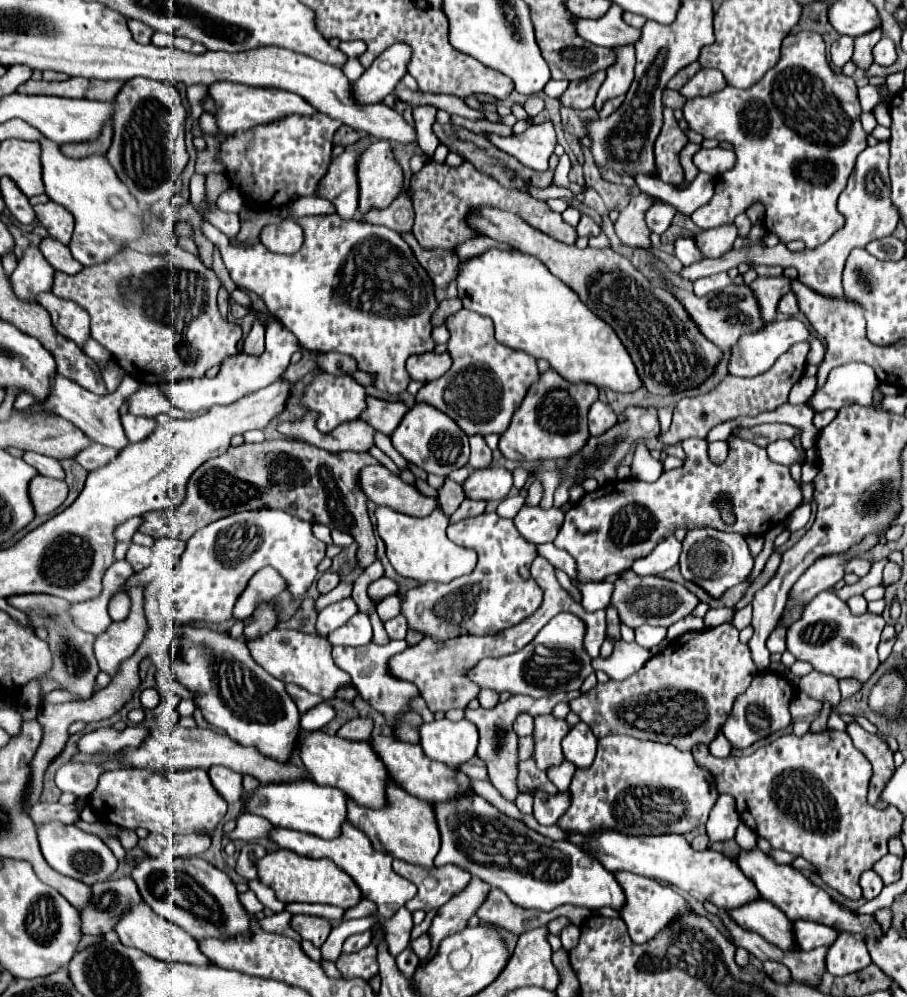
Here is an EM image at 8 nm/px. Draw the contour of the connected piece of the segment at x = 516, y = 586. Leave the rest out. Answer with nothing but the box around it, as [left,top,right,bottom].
[402,513,542,639]

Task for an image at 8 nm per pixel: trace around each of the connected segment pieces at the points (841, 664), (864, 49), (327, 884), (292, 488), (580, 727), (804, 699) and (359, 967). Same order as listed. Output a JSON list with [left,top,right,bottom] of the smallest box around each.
[[786,591,886,683],[852,33,882,71],[258,849,362,909],[140,439,378,569],[562,721,596,769],[790,691,822,719],[336,941,378,981]]

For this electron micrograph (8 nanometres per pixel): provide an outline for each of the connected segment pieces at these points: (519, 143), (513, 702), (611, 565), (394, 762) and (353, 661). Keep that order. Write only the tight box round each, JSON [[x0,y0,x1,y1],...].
[[488,121,556,171],[466,691,580,801],[554,435,802,581],[370,735,470,803],[332,639,418,731]]

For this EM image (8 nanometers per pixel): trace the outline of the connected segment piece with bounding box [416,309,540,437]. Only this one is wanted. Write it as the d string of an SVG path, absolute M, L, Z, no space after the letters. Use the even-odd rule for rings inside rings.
M460 309L456 315L448 317L446 325L450 329L448 353L452 355L454 365L444 377L424 385L418 391L416 401L448 413L468 437L486 437L490 433L502 435L528 387L540 377L536 359L524 351L514 351L498 343L492 333L492 321L468 309Z

